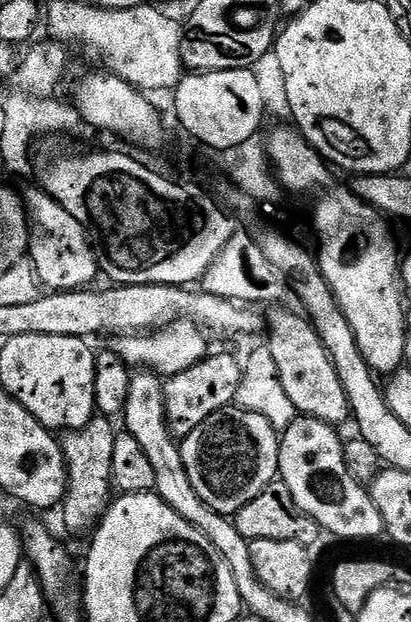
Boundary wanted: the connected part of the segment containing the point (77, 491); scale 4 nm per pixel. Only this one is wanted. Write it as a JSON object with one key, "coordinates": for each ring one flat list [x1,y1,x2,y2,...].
{"coordinates":[[99,414,83,428,64,432,61,436,63,457,67,463,67,493,63,496,63,524,71,532,86,537,94,533,111,506,113,499,113,442,117,435,108,417]]}

